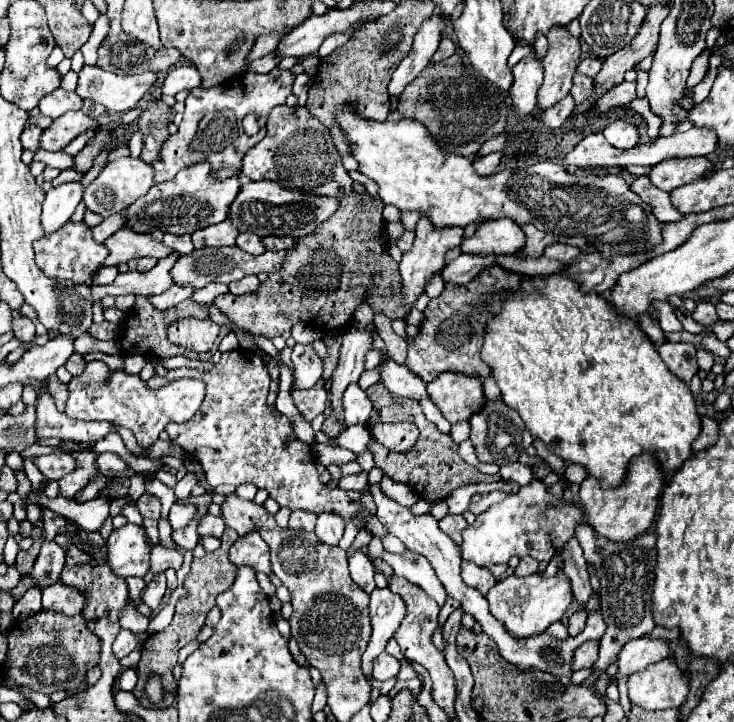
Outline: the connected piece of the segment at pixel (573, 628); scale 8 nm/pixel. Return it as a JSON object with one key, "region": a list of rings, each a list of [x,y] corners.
{"region":[[[579,607],[579,609],[573,613],[573,617],[569,619],[569,635],[571,635],[571,637],[575,637],[575,635],[579,635],[579,631],[583,631],[585,619],[587,619],[587,615],[585,615],[585,611]]]}

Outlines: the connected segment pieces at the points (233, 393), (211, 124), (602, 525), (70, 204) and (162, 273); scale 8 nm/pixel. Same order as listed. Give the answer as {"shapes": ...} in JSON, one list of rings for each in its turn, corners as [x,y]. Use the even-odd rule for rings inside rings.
{"shapes":[[[[249,349],[227,351],[209,373],[197,375],[197,371],[183,367],[169,371],[165,377],[155,375],[147,381],[147,385],[163,387],[163,383],[173,381],[173,375],[201,379],[207,387],[207,395],[197,415],[183,425],[171,423],[167,427],[167,433],[181,449],[185,449],[193,459],[201,463],[211,487],[223,483],[253,483],[255,487],[267,489],[281,507],[287,507],[291,511],[303,509],[315,515],[335,513],[343,521],[351,521],[361,515],[363,493],[329,489],[325,483],[321,483],[311,447],[297,439],[287,417],[273,419],[271,407],[267,405],[271,377],[265,361],[259,355]]],[[[273,69],[271,73],[259,75],[259,73],[241,73],[233,81],[227,83],[227,91],[219,91],[221,87],[211,87],[211,89],[191,89],[187,99],[185,99],[185,111],[183,111],[183,121],[179,125],[179,131],[167,139],[163,145],[163,151],[159,153],[159,159],[155,159],[153,169],[155,169],[155,183],[169,181],[177,175],[177,171],[197,165],[197,163],[209,163],[211,165],[211,175],[215,179],[227,179],[231,175],[241,173],[241,161],[245,153],[257,145],[265,131],[267,131],[267,117],[273,107],[285,103],[287,95],[291,93],[293,87],[293,75],[289,71],[279,71]],[[255,111],[259,117],[259,133],[249,137],[243,127],[241,119],[245,113]],[[197,139],[195,147],[197,151],[191,151],[191,141]]],[[[639,455],[631,461],[627,479],[619,489],[611,491],[601,489],[595,479],[587,477],[579,489],[579,503],[583,507],[585,521],[595,529],[597,535],[605,537],[607,541],[623,543],[635,539],[637,535],[649,529],[657,511],[661,489],[663,489],[663,475],[657,467],[657,461],[651,455]]],[[[65,183],[61,187],[53,187],[45,195],[43,213],[41,213],[41,227],[45,233],[55,233],[57,229],[67,223],[75,211],[75,207],[81,203],[83,187],[81,183]]],[[[171,253],[163,259],[159,259],[157,267],[147,271],[147,273],[135,273],[135,271],[127,271],[127,273],[119,273],[117,279],[107,285],[107,287],[93,287],[93,301],[103,299],[105,295],[161,295],[163,291],[167,291],[169,287],[175,285],[171,269],[177,263],[181,255],[179,253]]]]}

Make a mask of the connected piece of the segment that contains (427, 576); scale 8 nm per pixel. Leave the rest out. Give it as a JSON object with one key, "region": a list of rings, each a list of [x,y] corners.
{"region":[[[376,537],[371,540],[368,548],[370,556],[385,559],[397,575],[409,579],[411,583],[415,583],[423,591],[427,591],[427,595],[431,595],[439,603],[439,607],[445,603],[447,593],[445,593],[443,585],[437,581],[431,565],[425,561],[425,557],[409,550],[401,554],[388,553]]]}

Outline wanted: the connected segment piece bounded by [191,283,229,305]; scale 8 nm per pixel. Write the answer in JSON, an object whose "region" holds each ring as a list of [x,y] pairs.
{"region":[[[209,283],[209,285],[205,285],[203,289],[195,291],[191,299],[197,301],[197,303],[201,303],[201,305],[205,305],[205,303],[213,303],[213,299],[215,299],[217,295],[227,293],[227,291],[229,291],[229,287],[227,287],[225,283]]]}

